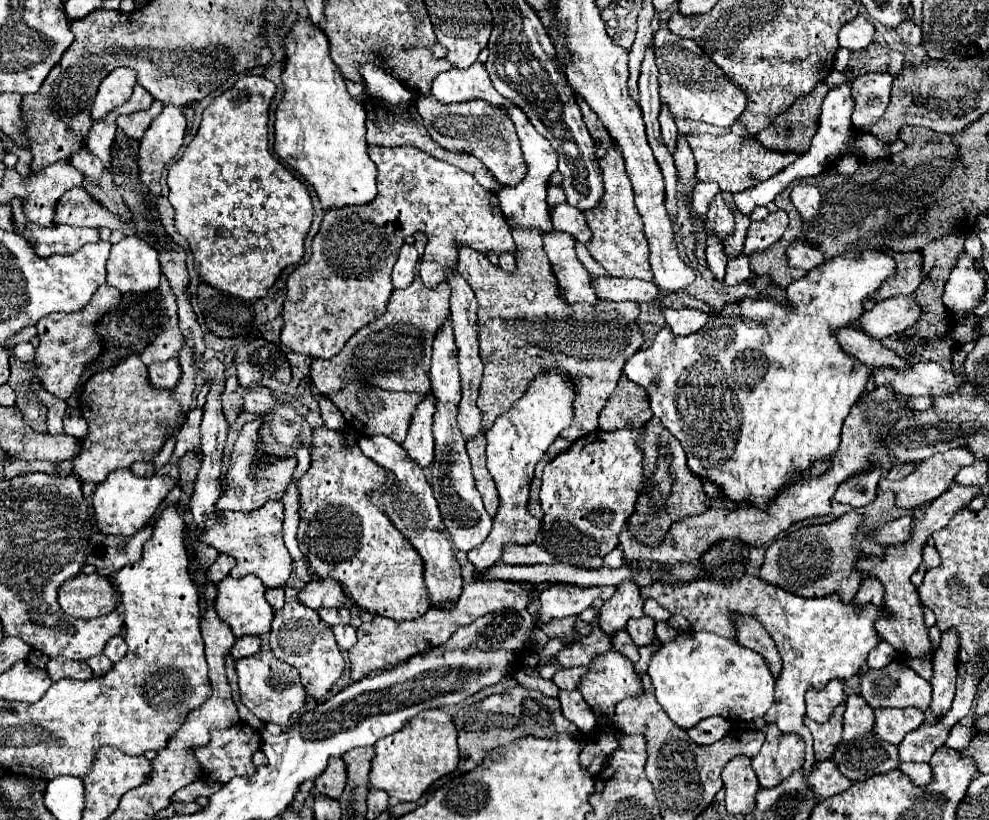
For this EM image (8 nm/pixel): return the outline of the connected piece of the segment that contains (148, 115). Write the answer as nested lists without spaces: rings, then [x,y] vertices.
[[[154,100],[152,108],[148,108],[148,110],[140,110],[140,112],[134,112],[130,116],[118,116],[118,126],[126,134],[134,134],[134,138],[140,140],[144,130],[148,128],[148,124],[162,112],[162,108],[164,108],[164,104],[160,100]]]

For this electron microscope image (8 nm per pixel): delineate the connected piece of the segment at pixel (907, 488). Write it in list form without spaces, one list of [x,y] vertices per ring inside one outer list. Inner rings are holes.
[[[964,448],[948,450],[948,452],[936,454],[936,456],[930,456],[928,460],[922,460],[920,466],[910,476],[906,476],[898,482],[888,482],[884,478],[880,482],[880,490],[882,492],[892,490],[896,494],[896,506],[900,506],[900,508],[920,508],[920,506],[926,506],[932,500],[936,500],[940,494],[944,494],[952,484],[952,476],[956,476],[956,472],[968,464],[972,464],[972,454],[968,450]]]

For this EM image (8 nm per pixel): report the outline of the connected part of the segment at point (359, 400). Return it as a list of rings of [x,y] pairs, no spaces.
[[[348,382],[340,392],[328,394],[324,398],[330,400],[340,410],[348,428],[358,430],[358,434],[362,434],[362,436],[384,434],[398,444],[404,442],[412,408],[416,408],[416,404],[420,404],[420,400],[422,400],[418,394],[388,392],[388,390],[382,390],[382,388],[364,384],[364,382]]]

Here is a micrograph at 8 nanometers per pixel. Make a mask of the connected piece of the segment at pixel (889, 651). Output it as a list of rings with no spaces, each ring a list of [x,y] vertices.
[[[880,640],[880,644],[868,654],[868,668],[872,668],[872,670],[884,668],[894,658],[896,658],[896,650],[886,640]]]

